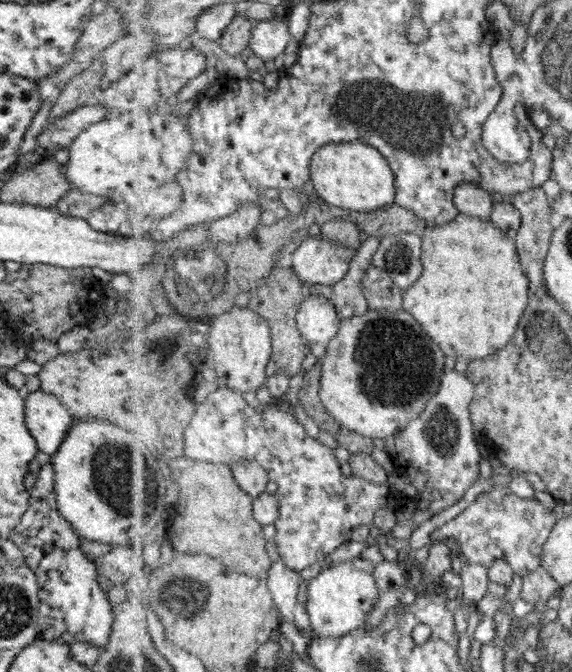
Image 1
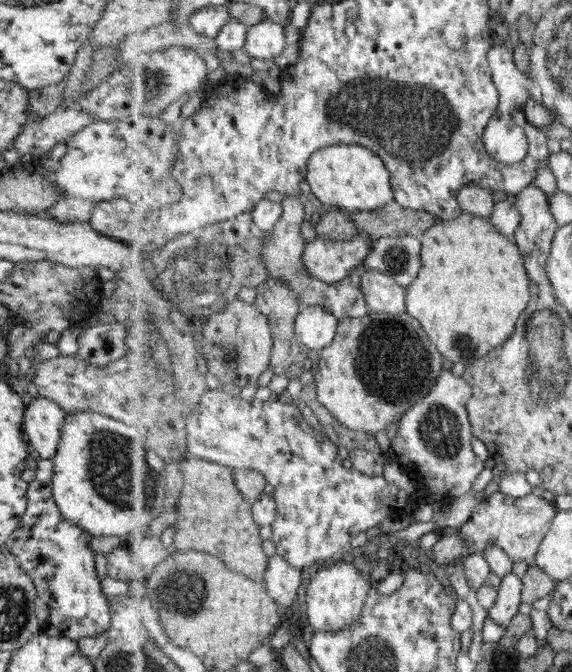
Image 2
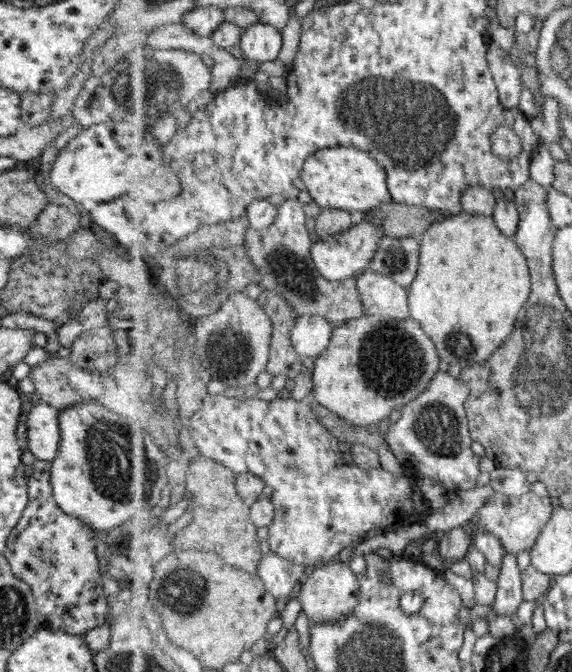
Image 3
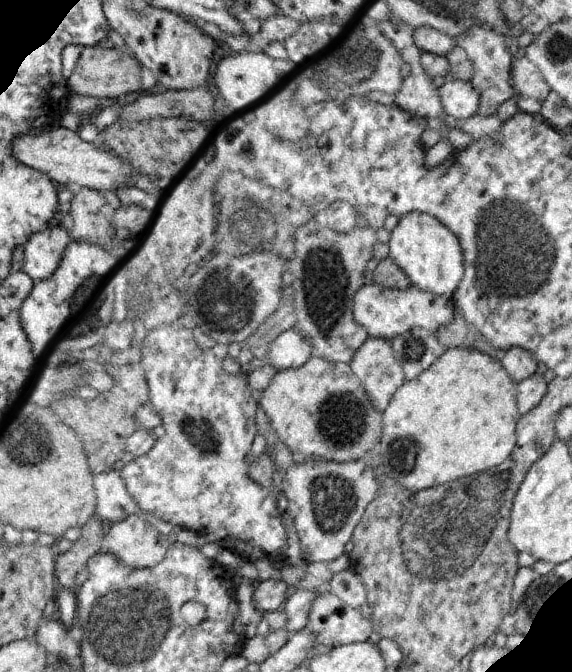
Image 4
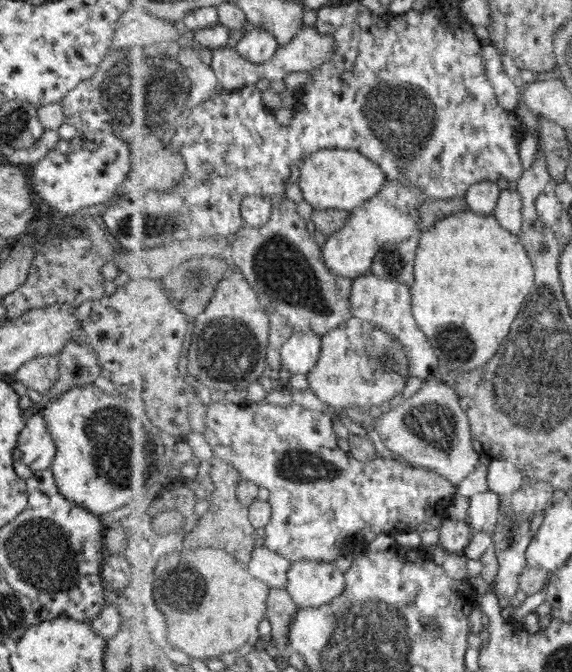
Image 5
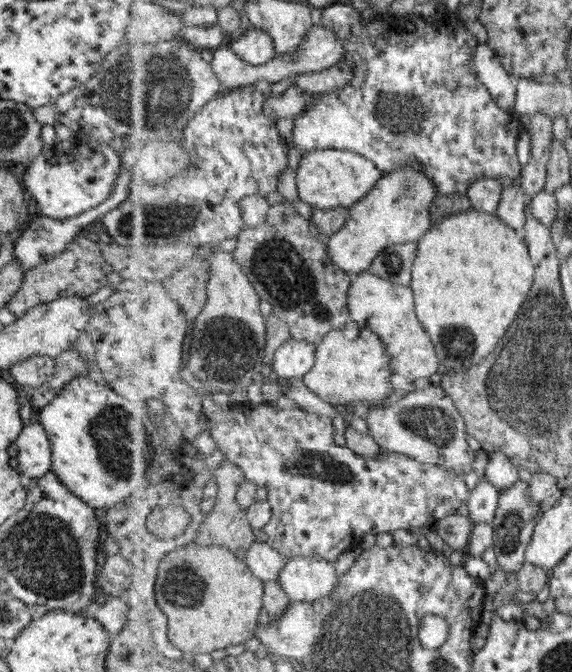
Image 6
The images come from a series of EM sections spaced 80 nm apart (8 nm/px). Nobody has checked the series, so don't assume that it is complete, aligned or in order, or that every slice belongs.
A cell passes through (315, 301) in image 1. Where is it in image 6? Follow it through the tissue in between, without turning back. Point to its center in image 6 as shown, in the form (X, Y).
(296, 358)

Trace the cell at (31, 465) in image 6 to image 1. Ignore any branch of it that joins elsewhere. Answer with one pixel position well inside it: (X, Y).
(47, 420)

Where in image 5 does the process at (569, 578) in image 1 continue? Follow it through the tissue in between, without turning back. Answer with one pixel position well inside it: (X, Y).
(565, 525)

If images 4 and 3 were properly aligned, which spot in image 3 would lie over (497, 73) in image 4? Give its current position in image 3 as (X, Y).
(268, 0)

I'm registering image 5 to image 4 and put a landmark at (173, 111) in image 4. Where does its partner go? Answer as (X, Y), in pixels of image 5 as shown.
(38, 246)

